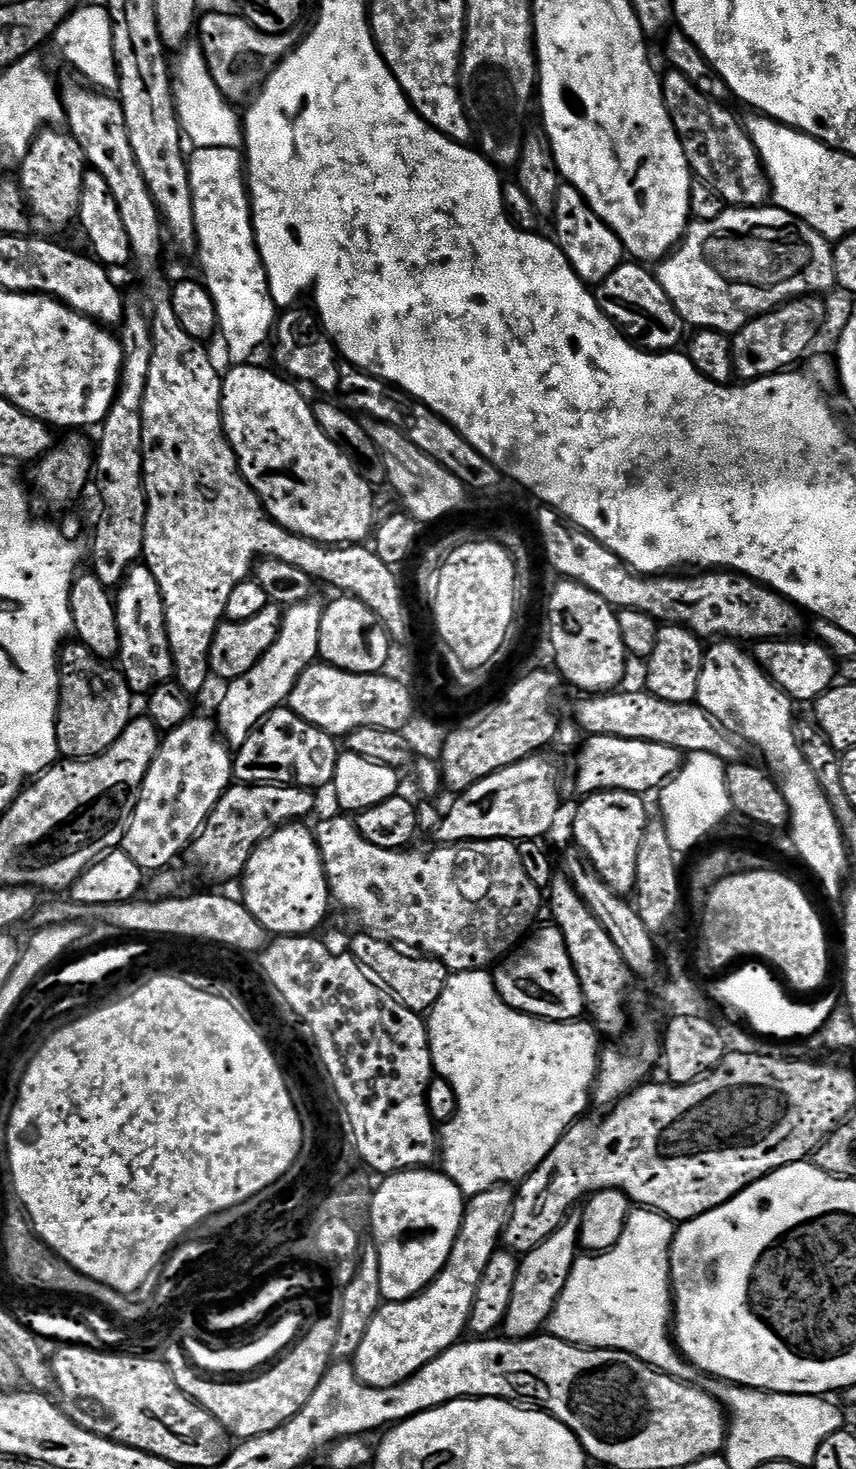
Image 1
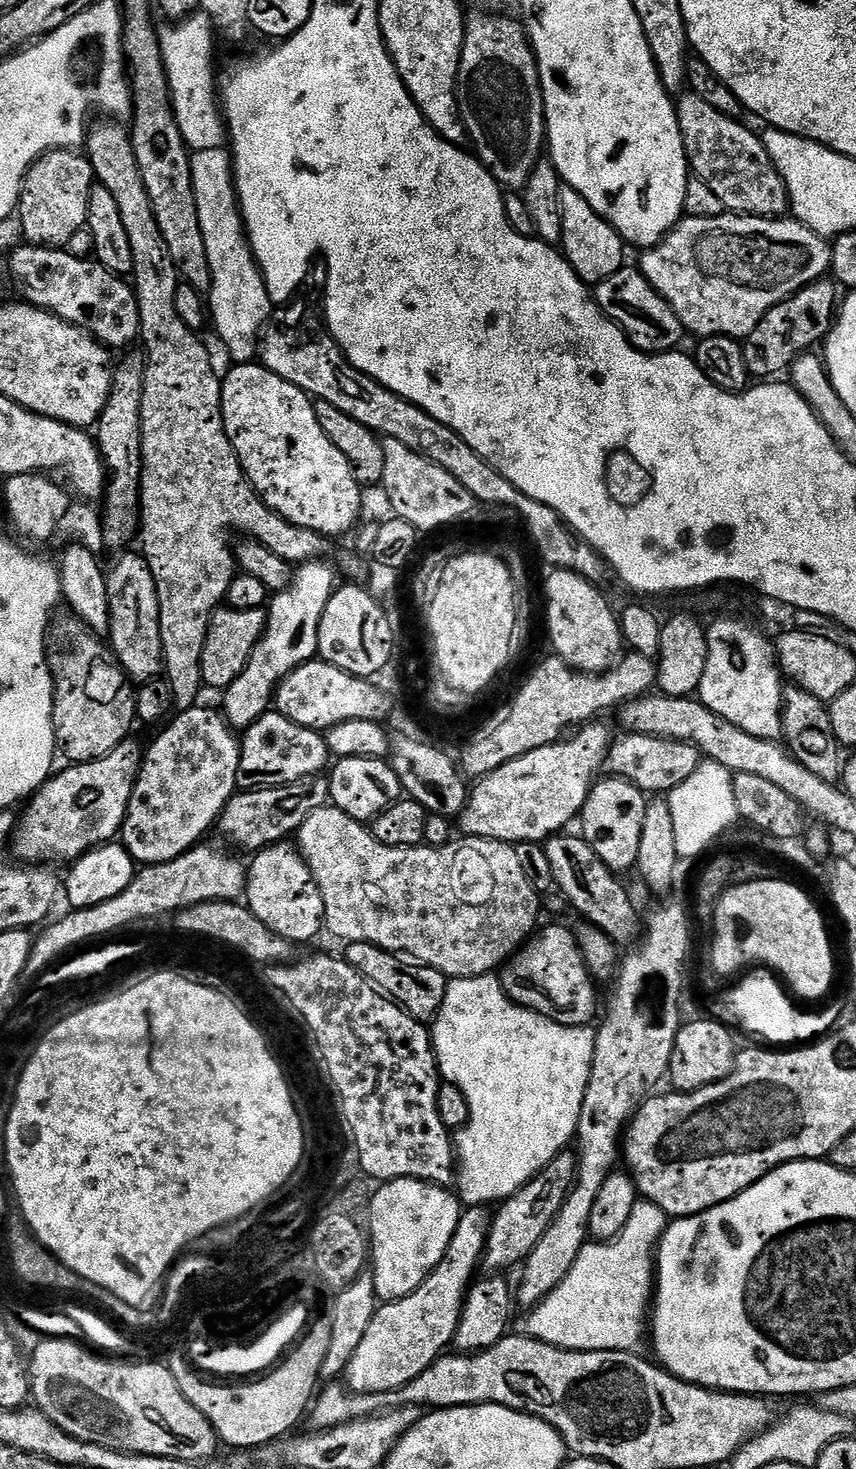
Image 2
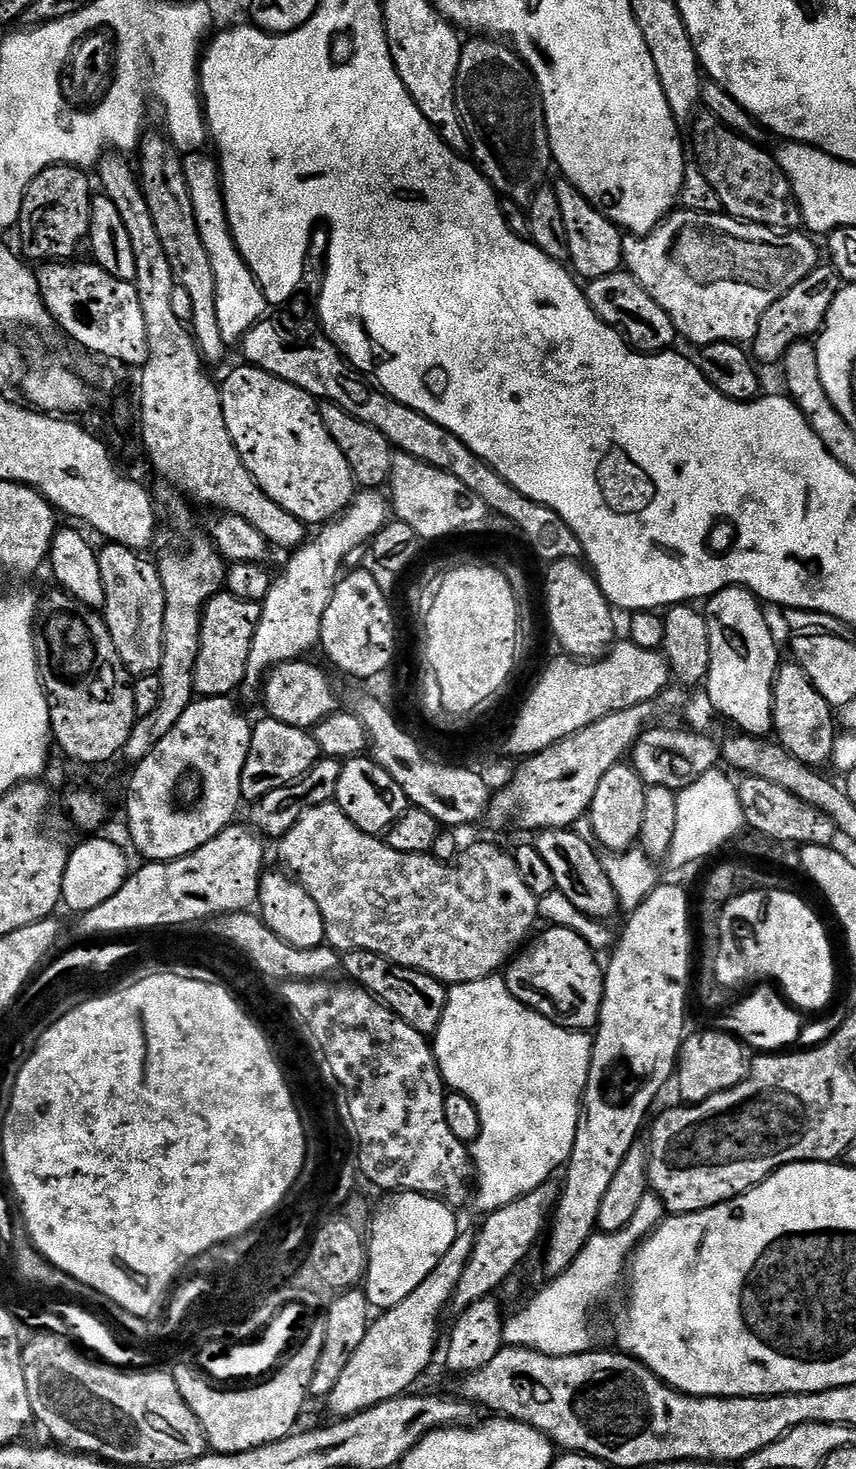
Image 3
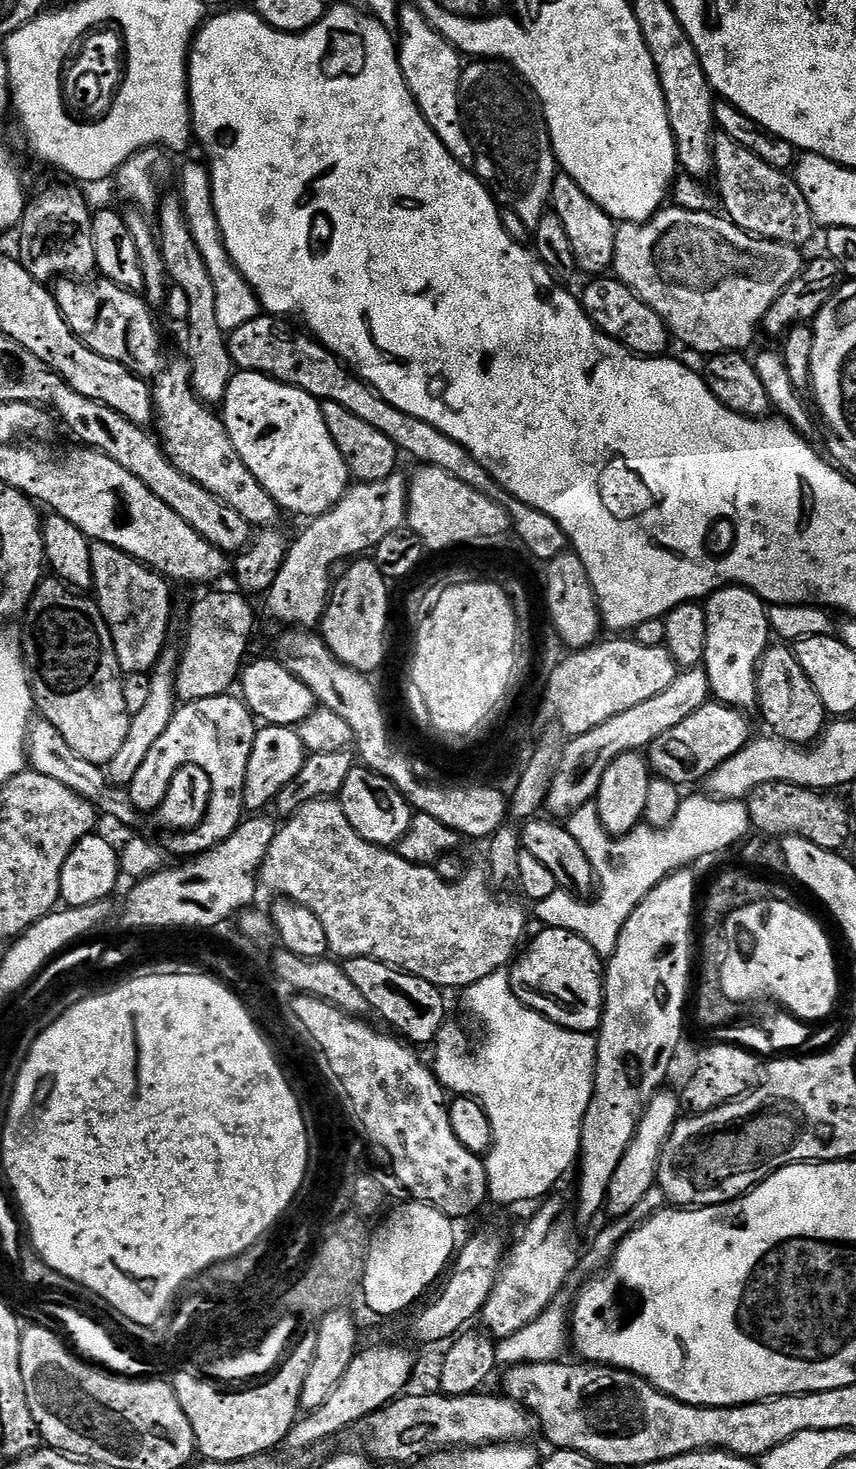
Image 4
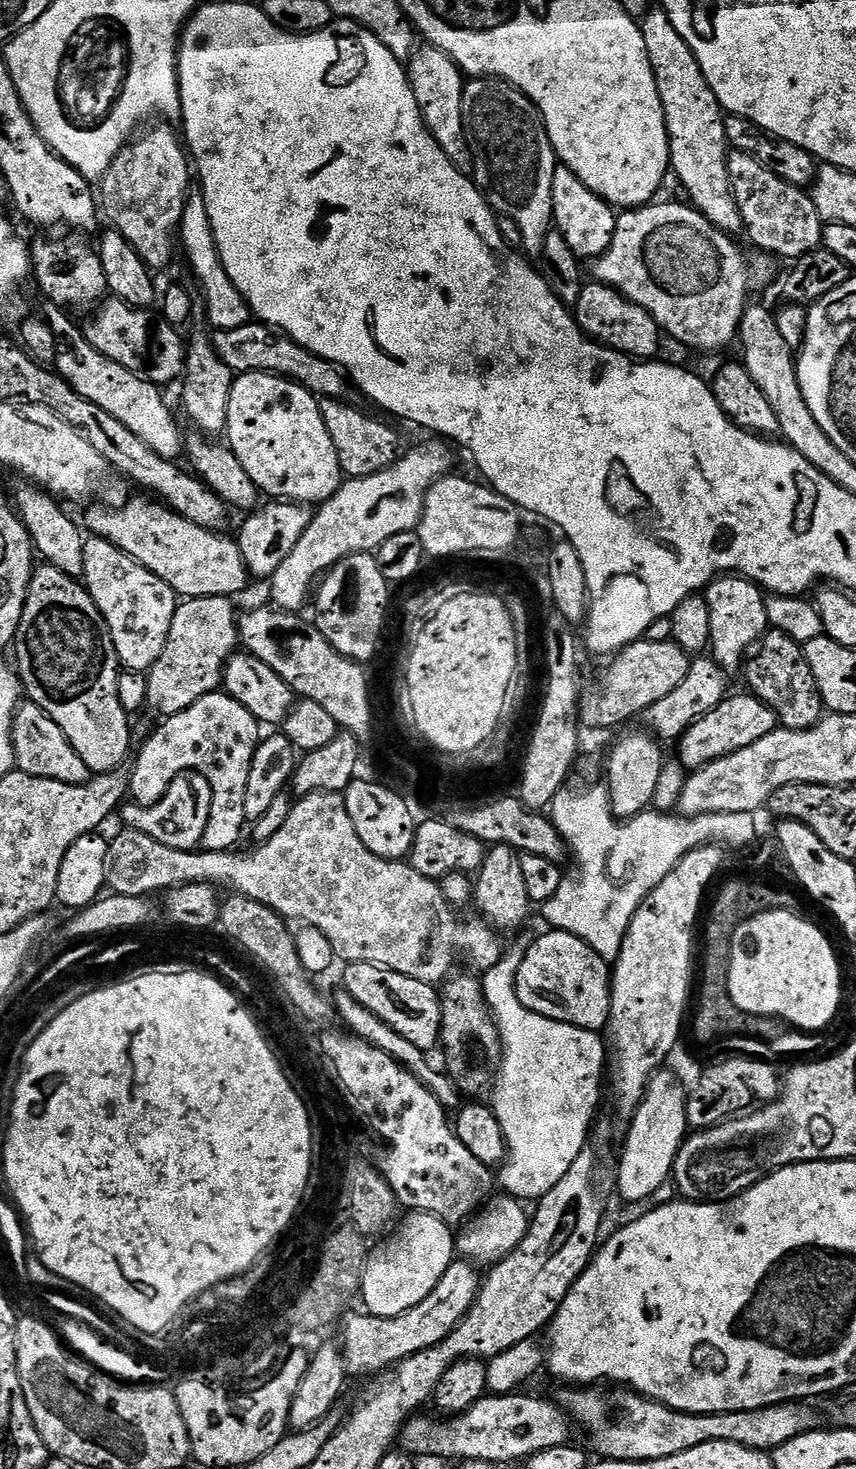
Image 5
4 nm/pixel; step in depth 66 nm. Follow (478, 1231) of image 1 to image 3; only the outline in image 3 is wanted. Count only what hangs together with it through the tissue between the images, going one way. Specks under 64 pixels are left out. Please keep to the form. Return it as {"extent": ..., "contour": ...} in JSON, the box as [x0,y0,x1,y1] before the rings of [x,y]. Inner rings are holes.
{"extent":[326,1231,473,1417],"contour":[[[461,1231],[438,1266],[434,1266],[426,1282],[422,1282],[414,1294],[406,1294],[398,1306],[381,1311],[377,1315],[380,1317],[377,1320],[375,1317],[369,1323],[366,1338],[362,1338],[345,1372],[338,1378],[332,1393],[326,1397],[333,1417],[353,1416],[390,1398],[405,1395],[411,1389],[408,1387],[431,1366],[432,1355],[436,1352],[436,1339],[440,1336],[440,1315],[444,1307],[447,1309],[451,1305],[458,1278],[462,1278],[462,1270],[466,1270],[468,1260],[472,1257],[473,1239],[471,1231]]]}

